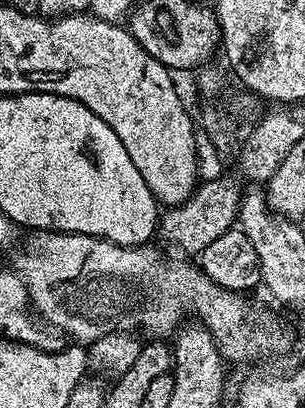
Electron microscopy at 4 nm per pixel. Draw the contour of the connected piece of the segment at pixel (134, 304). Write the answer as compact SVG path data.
M37 232L30 236L33 237L17 256L16 271L25 282L29 302L36 315L46 325L49 323L62 328L73 339L70 341L88 346L112 332L132 333L137 330L133 328L142 328L149 338L169 338L182 327L188 312L197 312L196 319L204 324L220 349L222 360L230 365L261 360L272 352L283 351L289 344L279 317L269 312L261 316L260 310L248 300L248 295L228 292L223 286L211 282L211 278L207 278L196 263L188 264L188 259L168 260L154 246L124 248L110 240L84 236L78 232Z

